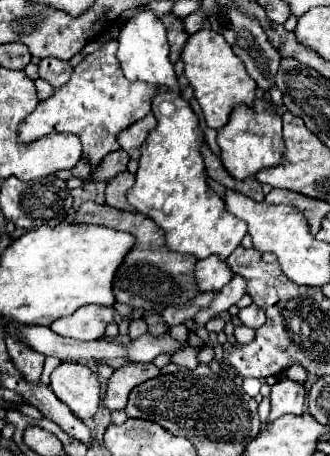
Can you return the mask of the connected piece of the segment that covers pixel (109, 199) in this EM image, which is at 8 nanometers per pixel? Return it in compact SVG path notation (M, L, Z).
M121 172L117 174L109 184L107 184L107 190L105 190L105 202L113 208L119 208L119 210L127 210L127 212L135 212L133 206L127 202L127 190L129 186L135 184L135 176L131 172Z

